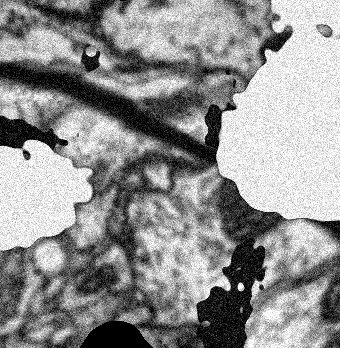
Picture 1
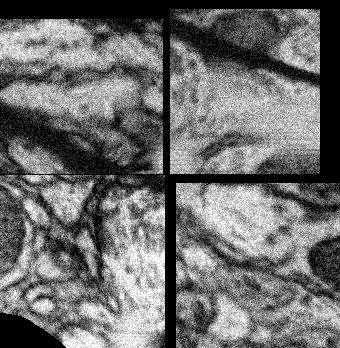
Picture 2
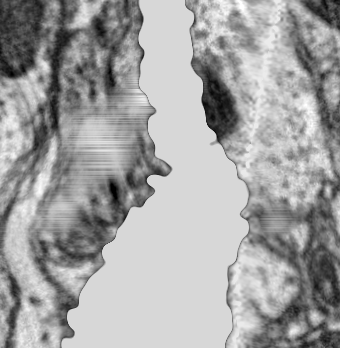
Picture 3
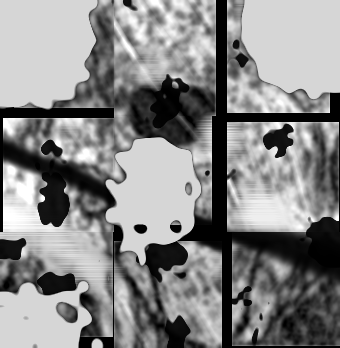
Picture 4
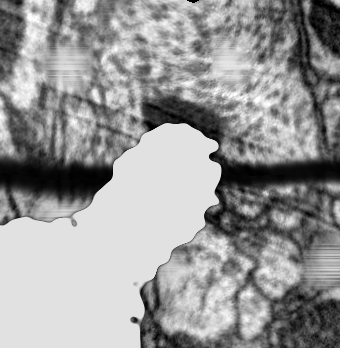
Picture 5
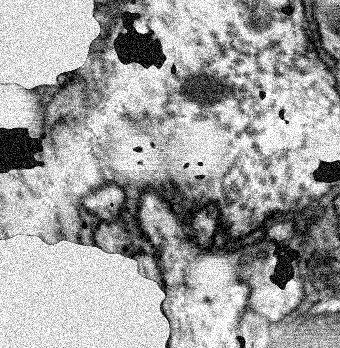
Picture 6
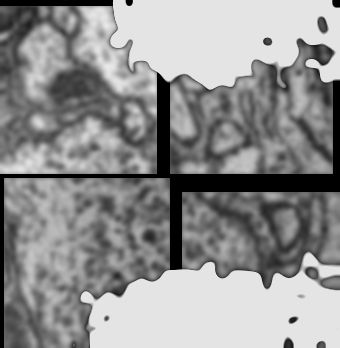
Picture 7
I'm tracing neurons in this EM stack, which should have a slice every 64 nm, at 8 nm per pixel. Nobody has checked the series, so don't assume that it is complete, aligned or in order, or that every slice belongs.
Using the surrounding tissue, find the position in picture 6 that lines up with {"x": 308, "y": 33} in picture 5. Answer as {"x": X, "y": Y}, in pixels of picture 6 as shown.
{"x": 312, "y": 25}

